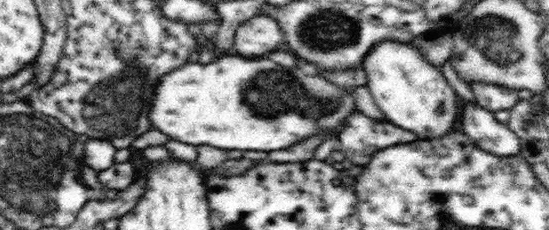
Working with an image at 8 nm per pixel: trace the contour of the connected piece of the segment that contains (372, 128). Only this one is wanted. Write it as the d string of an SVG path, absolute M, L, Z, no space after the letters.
M352 111L338 134L337 148L350 164L366 166L376 151L396 143L418 140L418 135L390 122L368 118L360 111Z

